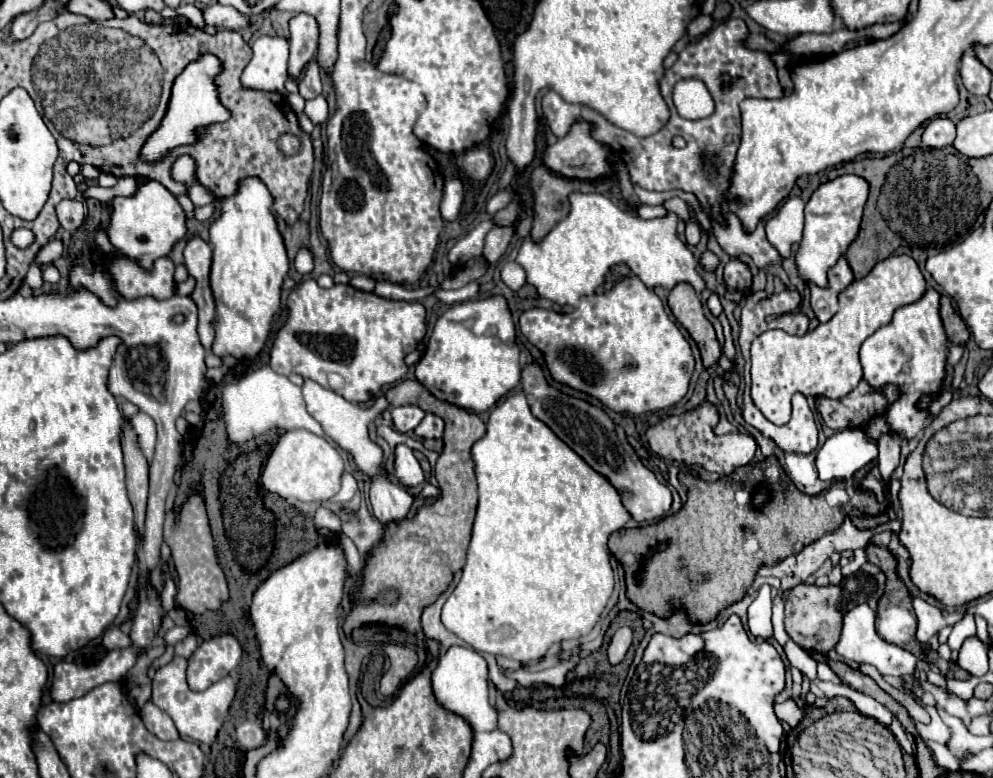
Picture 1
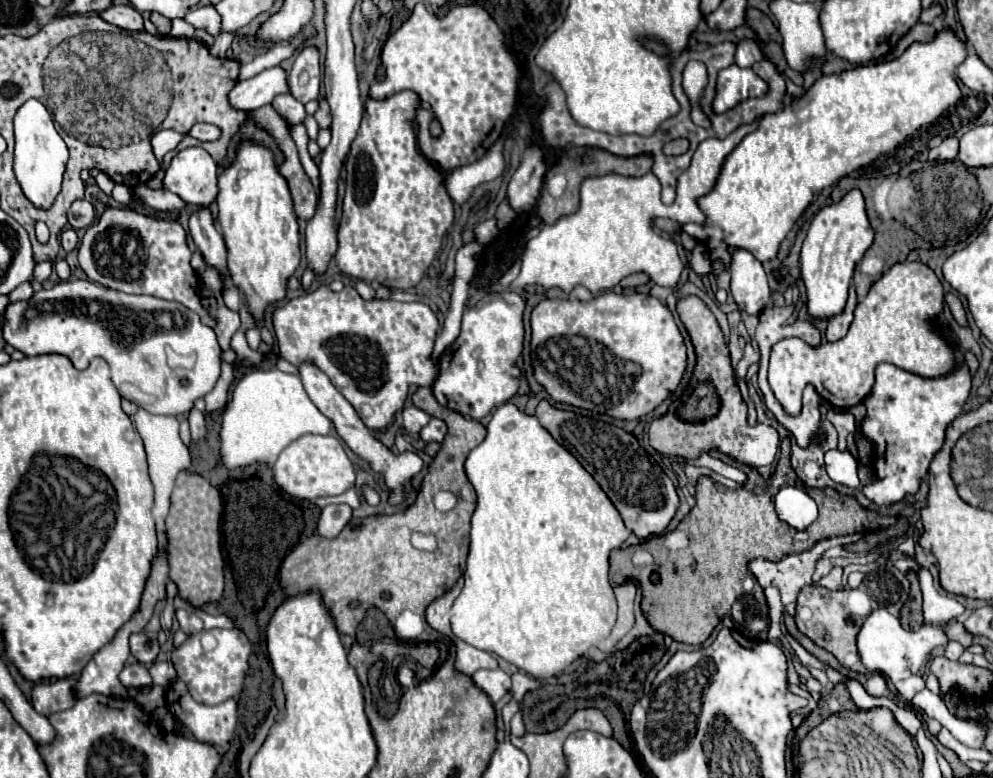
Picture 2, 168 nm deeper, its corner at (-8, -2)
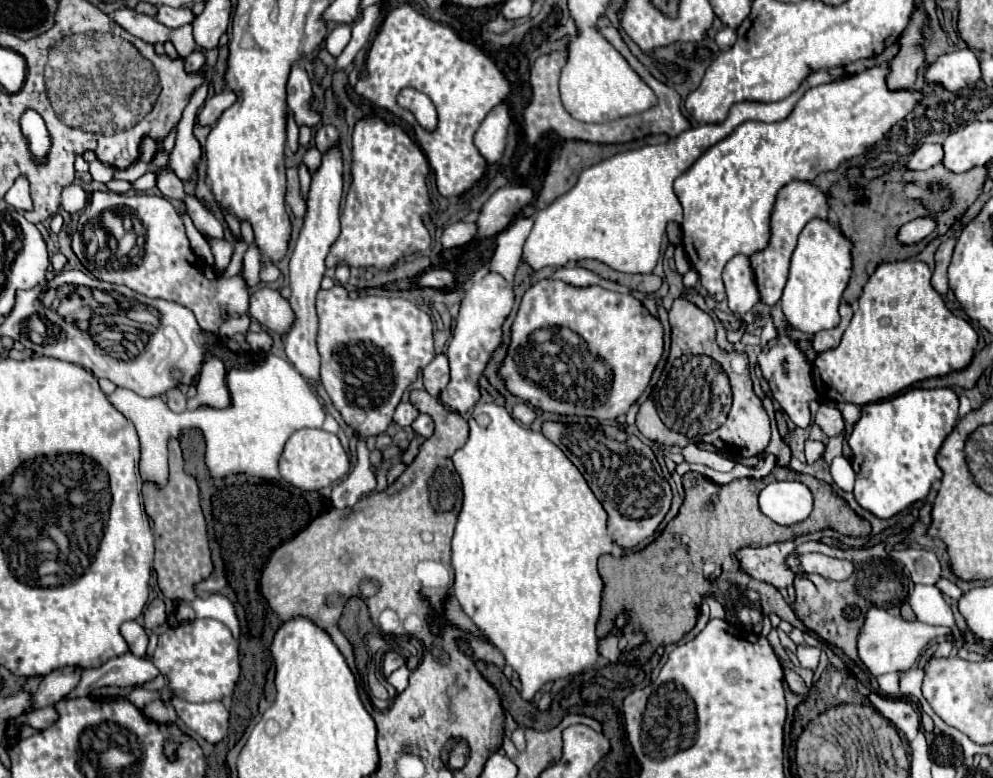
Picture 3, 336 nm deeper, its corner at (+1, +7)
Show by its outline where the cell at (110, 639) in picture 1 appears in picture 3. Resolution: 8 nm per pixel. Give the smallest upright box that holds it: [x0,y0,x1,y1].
[121,621,147,657]

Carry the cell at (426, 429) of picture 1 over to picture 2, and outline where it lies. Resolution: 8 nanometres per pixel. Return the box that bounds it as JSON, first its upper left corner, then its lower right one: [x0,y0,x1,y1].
[420,418,446,442]

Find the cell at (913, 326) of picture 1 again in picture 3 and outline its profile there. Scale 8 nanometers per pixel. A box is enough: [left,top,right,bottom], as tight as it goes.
[847,387,959,519]

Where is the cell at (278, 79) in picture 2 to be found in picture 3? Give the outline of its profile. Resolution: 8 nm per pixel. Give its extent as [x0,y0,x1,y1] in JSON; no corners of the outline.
[199,89,237,125]

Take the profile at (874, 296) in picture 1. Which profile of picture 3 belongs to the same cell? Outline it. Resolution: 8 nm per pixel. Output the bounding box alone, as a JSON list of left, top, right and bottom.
[813,261,977,405]

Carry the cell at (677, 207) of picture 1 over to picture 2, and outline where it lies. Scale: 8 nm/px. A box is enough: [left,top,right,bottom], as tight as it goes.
[732,250,770,314]

